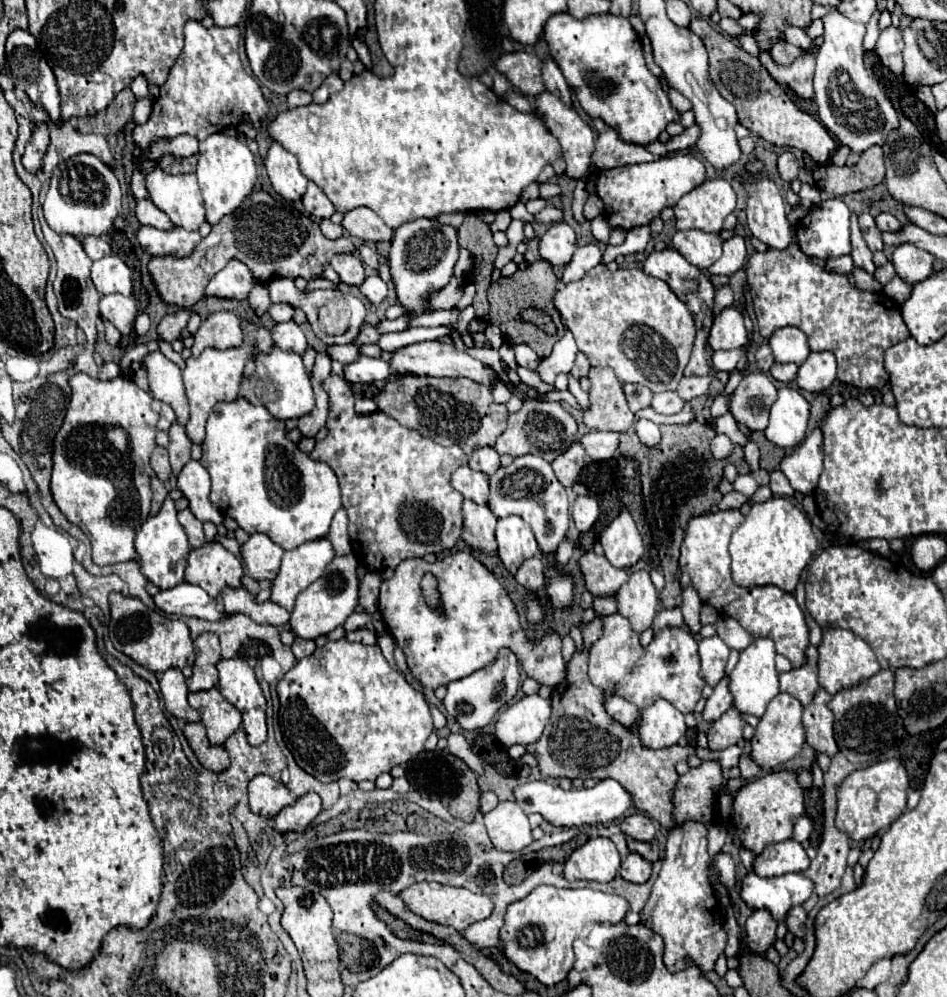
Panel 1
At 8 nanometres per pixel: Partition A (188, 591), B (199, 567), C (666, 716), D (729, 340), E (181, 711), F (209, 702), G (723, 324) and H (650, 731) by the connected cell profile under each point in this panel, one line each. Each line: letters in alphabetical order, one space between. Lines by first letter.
A
B
C H
D G
E
F

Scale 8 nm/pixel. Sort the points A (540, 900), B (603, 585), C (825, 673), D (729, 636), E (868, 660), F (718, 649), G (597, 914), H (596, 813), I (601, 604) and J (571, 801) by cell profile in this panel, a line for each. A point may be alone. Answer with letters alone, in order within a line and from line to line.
A G
B
C E
D
F
H J
I

